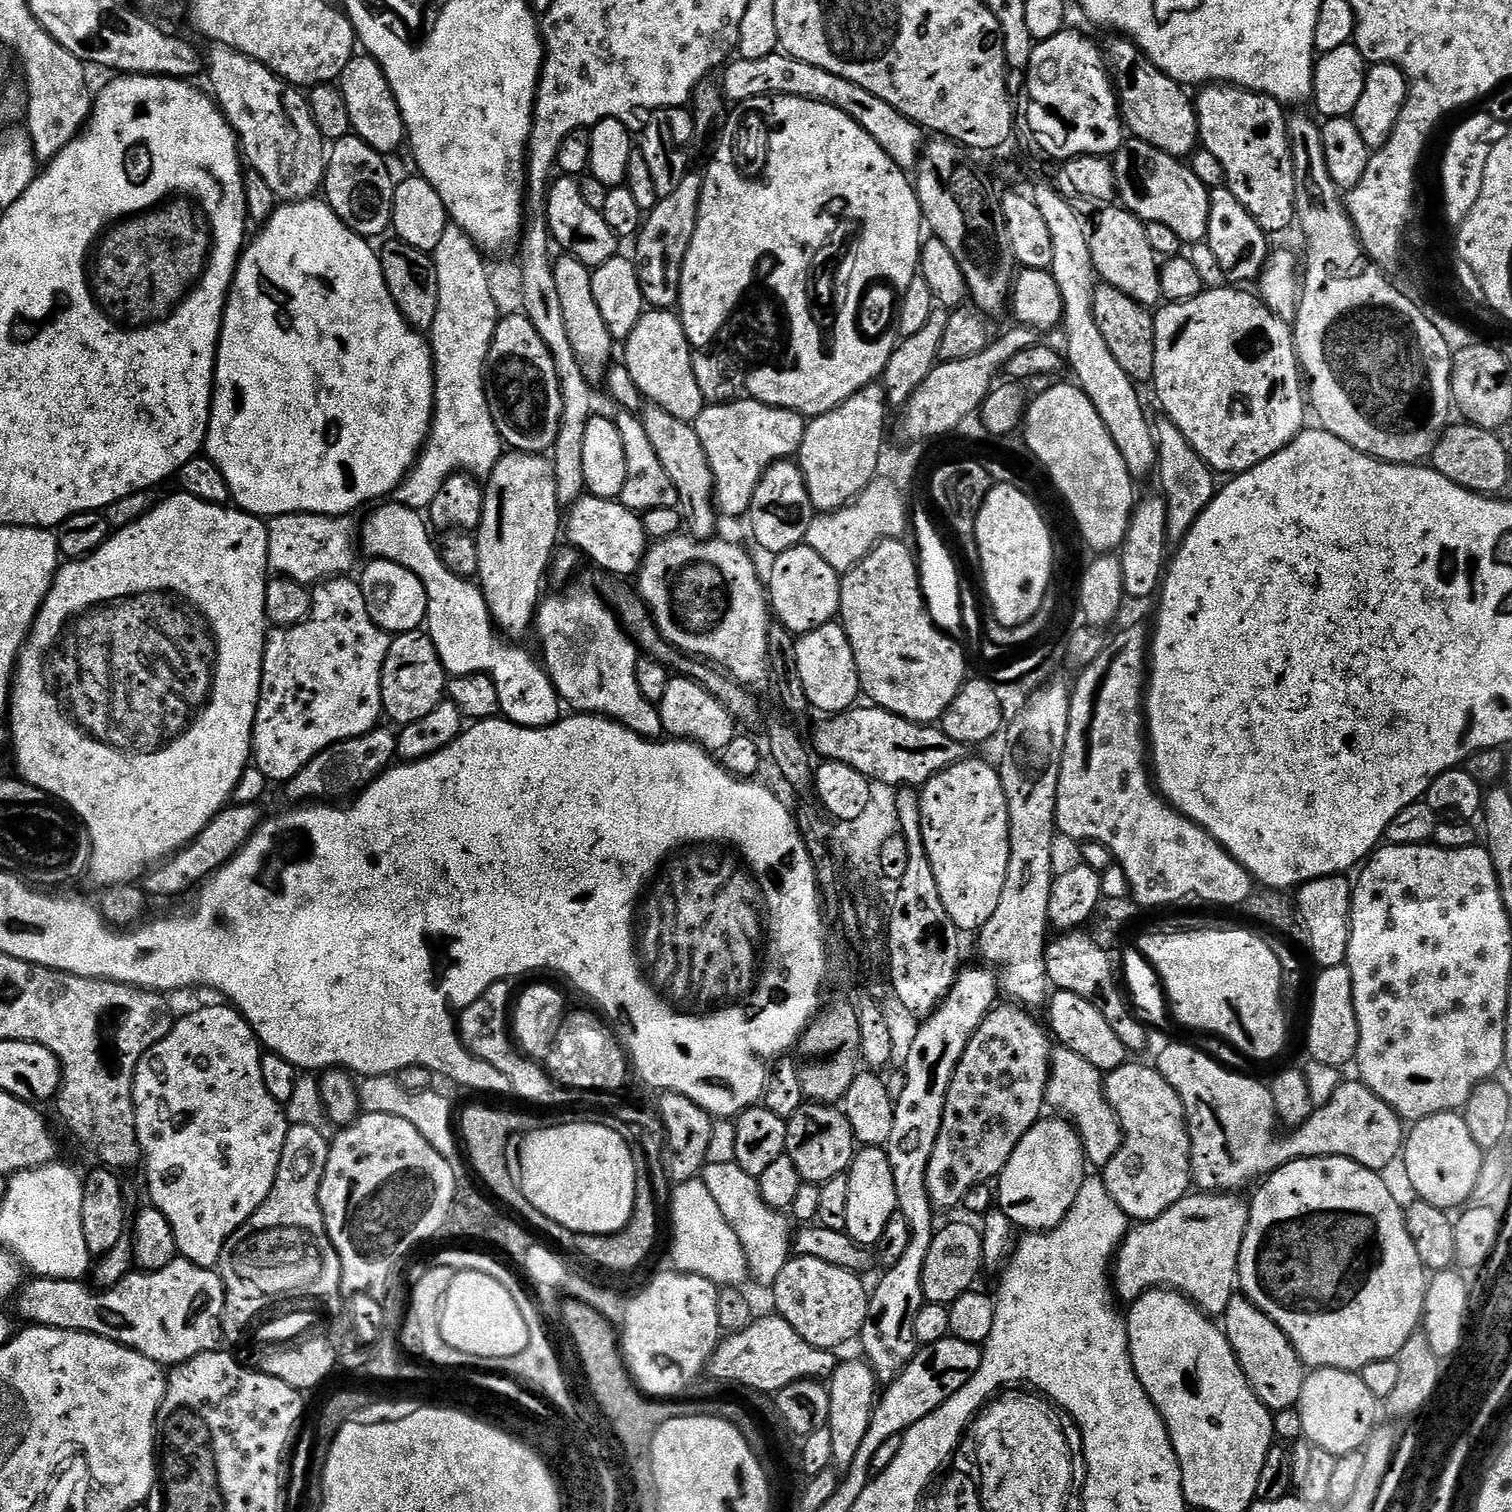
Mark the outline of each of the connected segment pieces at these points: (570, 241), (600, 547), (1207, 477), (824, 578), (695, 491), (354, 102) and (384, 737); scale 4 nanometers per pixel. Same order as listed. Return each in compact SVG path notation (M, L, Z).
M561 175L559 179L551 181L546 206L548 231L555 247L557 244L561 253L578 258L578 262L591 269L610 262L610 258L614 258L621 251L621 237L616 236L614 230L610 230L610 226L606 226L603 212L594 210L585 203L579 179L566 175Z
M591 494L579 496L575 504L571 505L569 514L566 516L566 540L568 540L573 549L579 550L585 557L588 556L604 572L613 572L616 576L635 577L640 571L644 562L644 555L648 553L650 541L641 513L631 512L626 506L622 506L619 499L607 500L598 498Z
M1161 419L1161 424L1155 429L1156 434L1156 458L1158 461L1158 477L1164 497L1166 514L1166 526L1168 527L1168 539L1179 542L1186 538L1186 534L1198 522L1202 510L1216 497L1218 491L1217 477L1214 475L1207 462L1203 460L1190 446L1190 442L1178 430L1178 426L1171 420Z
M804 542L796 544L784 553L778 553L772 560L772 569L766 572L766 591L770 601L771 611L775 619L792 634L803 634L814 630L823 624L831 624L840 615L840 582L841 573L831 568L830 563L822 558L814 549L809 548Z
M648 402L644 405L644 411L639 413L642 426L646 426L646 434L654 451L658 453L658 459L666 474L670 474L670 482L678 490L678 498L683 507L688 507L686 512L686 528L691 535L698 540L711 540L717 535L716 516L714 507L714 478L710 470L710 462L706 458L706 450L702 450L702 438L698 438L695 427L689 421L674 418L674 414L666 414L664 408Z
M355 56L346 66L340 79L340 89L346 98L353 133L366 141L377 153L383 156L398 149L406 140L404 119L398 110L397 100L386 82L385 74L376 61L369 56Z
M377 726L366 734L338 742L334 746L322 750L310 762L306 762L306 766L302 766L302 770L298 770L298 774L294 774L294 778L287 781L286 788L288 788L288 796L292 799L292 802L308 802L311 800L316 802L348 802L359 796L365 788L369 788L397 759L397 733L391 727L388 727L389 729L384 727Z

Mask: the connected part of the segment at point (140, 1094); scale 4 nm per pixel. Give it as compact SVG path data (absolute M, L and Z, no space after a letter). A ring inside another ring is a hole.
M227 1003L212 1004L209 1008L200 1008L189 1016L184 1016L173 1023L170 1034L162 1038L142 1058L136 1067L132 1093L134 1094L134 1106L136 1107L136 1133L140 1143L140 1155L142 1157L142 1169L144 1168L144 1180L148 1183L148 1196L151 1207L157 1208L170 1222L170 1230L174 1232L174 1242L177 1253L191 1264L197 1264L203 1268L215 1269L220 1263L220 1255L224 1253L224 1247L228 1239L252 1217L266 1202L270 1190L274 1186L274 1178L278 1174L278 1162L282 1158L282 1146L286 1146L286 1134L289 1130L287 1111L274 1098L270 1098L270 1090L266 1090L266 1082L262 1082L262 1045L256 1038L256 1031L249 1026L247 1020Z

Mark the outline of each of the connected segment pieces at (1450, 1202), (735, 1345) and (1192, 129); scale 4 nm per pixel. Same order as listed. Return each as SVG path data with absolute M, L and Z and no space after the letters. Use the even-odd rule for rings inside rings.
M1459 1111L1439 1112L1411 1125L1402 1149L1402 1165L1415 1195L1436 1208L1447 1210L1469 1203L1484 1156L1485 1149L1474 1142Z
M779 1314L771 1315L761 1320L760 1317L753 1319L746 1330L725 1335L708 1360L707 1375L769 1394L781 1392L799 1380L820 1380L831 1376L838 1363L837 1353L831 1348L810 1346L810 1342L806 1342L806 1338L802 1338L790 1322L783 1320Z
M1116 38L1116 41L1106 48L1106 56L1110 61L1111 71L1114 73L1116 95L1120 101L1120 119L1123 120L1125 129L1135 139L1144 140L1166 154L1177 158L1191 157L1200 144L1200 127L1193 97L1191 95L1188 97L1184 93L1187 91L1178 82L1174 82L1165 72L1158 70L1158 66L1154 66L1154 62L1150 62L1144 51L1132 40Z

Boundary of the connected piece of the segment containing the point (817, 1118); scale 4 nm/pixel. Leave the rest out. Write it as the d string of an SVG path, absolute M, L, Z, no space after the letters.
M805 1102L793 1116L787 1117L787 1122L786 1155L790 1162L794 1162L801 1181L821 1185L830 1178L847 1173L858 1145L850 1130L850 1122L839 1107Z

